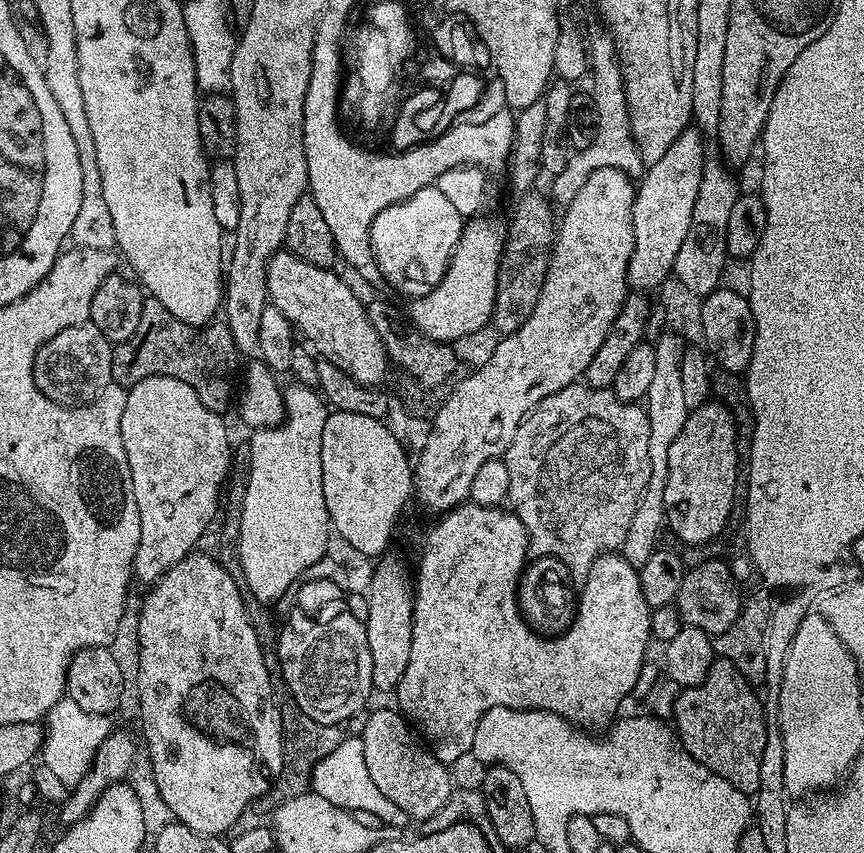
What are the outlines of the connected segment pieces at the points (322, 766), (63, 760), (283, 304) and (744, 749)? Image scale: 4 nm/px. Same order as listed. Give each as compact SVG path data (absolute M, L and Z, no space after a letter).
M356 734L349 735L340 743L338 750L326 754L326 758L322 758L316 763L312 771L311 791L326 798L326 802L334 802L334 806L344 808L347 812L363 814L365 817L373 816L373 818L368 818L384 826L393 824L394 827L400 828L404 823L407 825L410 820L406 813L398 806L394 806L394 803L390 802L390 799L386 798L381 790L378 790L377 785L370 778L370 773L366 770L363 742L361 737Z
M67 698L58 701L48 712L42 761L58 783L74 786L92 768L97 750L114 730L114 724L100 712L103 711L83 708Z
M281 250L275 252L270 258L266 270L266 286L270 304L277 307L292 324L292 327L302 337L309 340L307 343L323 359L330 361L338 370L346 370L350 378L373 381L383 376L384 358L380 350L379 340L376 340L375 332L368 328L368 321L360 310L361 297L340 276L335 276L332 268L319 268L302 258L298 258L293 252Z
M713 659L706 678L693 688L681 691L671 719L684 748L702 766L726 778L738 790L755 794L760 785L762 750L766 750L764 705L757 689L748 683L738 666Z

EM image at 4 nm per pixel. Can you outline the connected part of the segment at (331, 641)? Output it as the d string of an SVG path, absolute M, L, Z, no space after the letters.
M342 614L340 622L326 622L326 634L316 634L310 640L294 640L292 632L306 632L295 618L279 629L280 665L284 681L302 711L310 714L314 722L343 725L374 692L372 686L372 663L365 621L354 618L354 614Z

